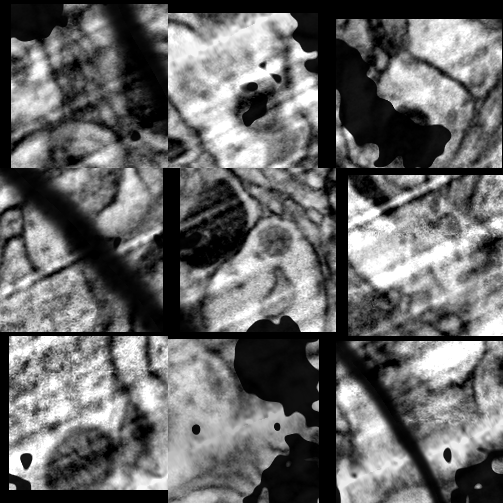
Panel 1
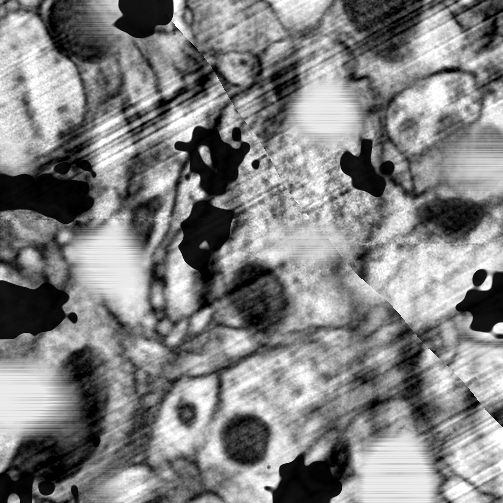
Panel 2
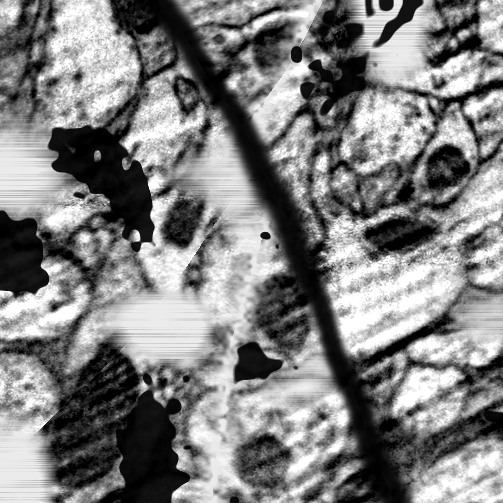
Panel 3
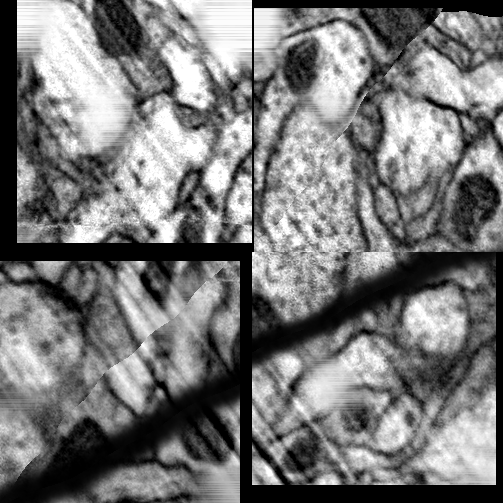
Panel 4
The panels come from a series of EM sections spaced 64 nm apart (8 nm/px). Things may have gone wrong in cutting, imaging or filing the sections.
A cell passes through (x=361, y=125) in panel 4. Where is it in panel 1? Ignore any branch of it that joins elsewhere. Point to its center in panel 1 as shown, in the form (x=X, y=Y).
(x=10, y=224)

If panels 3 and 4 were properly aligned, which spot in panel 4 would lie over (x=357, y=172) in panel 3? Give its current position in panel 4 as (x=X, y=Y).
(x=396, y=194)

